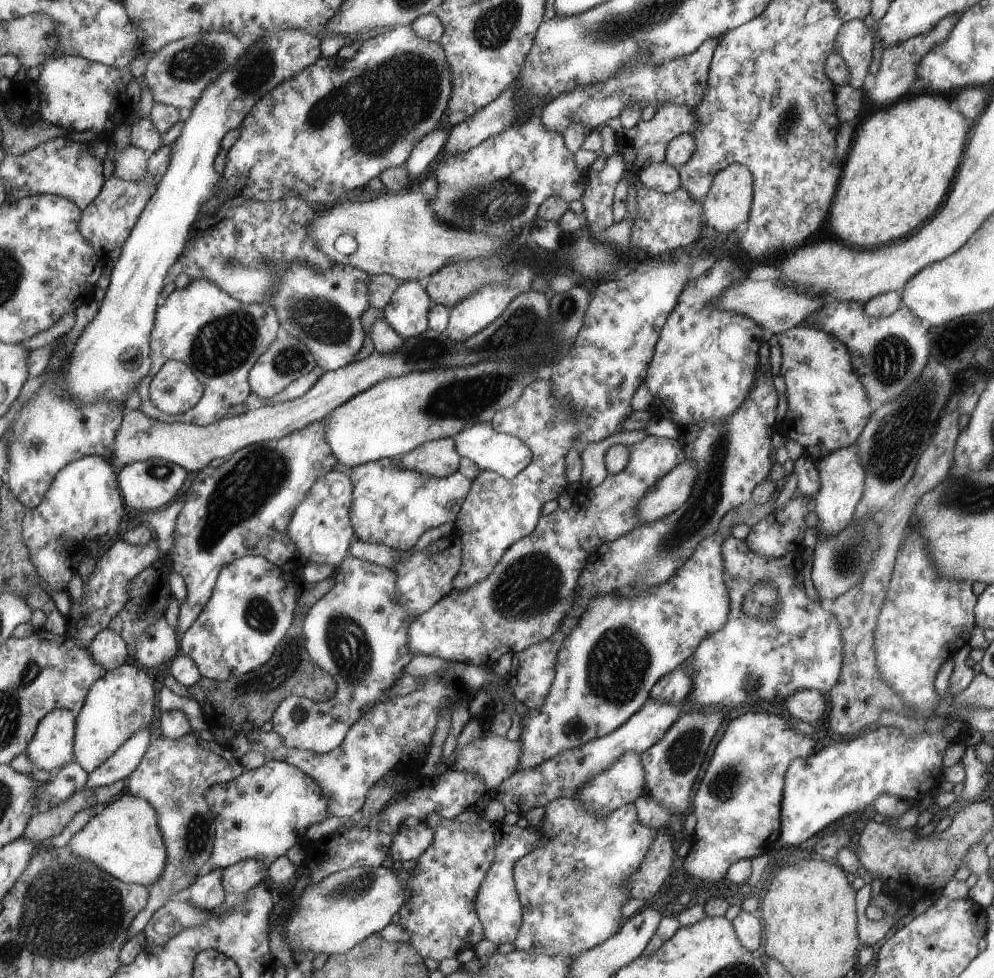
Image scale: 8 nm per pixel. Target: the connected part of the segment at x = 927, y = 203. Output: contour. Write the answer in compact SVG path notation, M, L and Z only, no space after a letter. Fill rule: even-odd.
M926 92L911 93L909 97L896 102L878 112L874 112L870 118L866 118L858 128L856 128L857 138L855 143L852 144L852 151L848 152L848 158L844 162L843 179L839 183L839 191L835 196L834 203L832 204L832 220L830 220L830 228L832 232L848 246L853 246L854 249L874 249L883 247L890 243L895 243L896 240L904 239L908 237L908 234L912 234L914 230L918 230L918 226L922 226L928 218L934 217L934 212L942 206L946 194L950 192L951 185L956 175L956 170L962 161L962 154L964 154L964 148L968 137L968 122L966 118L958 112L958 110L952 110L952 106L949 104L949 100L945 96L930 94Z

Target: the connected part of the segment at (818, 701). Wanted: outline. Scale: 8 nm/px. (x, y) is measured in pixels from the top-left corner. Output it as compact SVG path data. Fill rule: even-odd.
M808 688L792 692L788 699L782 700L782 703L790 715L803 721L808 727L818 722L828 708L828 702L822 696L822 692Z

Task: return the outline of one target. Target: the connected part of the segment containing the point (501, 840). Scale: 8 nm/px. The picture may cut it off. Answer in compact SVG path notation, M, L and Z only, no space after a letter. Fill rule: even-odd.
M498 825L498 851L495 863L480 884L476 894L476 915L484 930L483 939L492 941L496 945L510 944L514 942L516 932L522 927L525 910L522 899L518 894L518 886L515 884L515 866L528 852L538 848L542 844L542 834L538 829L531 827L519 828L517 825Z

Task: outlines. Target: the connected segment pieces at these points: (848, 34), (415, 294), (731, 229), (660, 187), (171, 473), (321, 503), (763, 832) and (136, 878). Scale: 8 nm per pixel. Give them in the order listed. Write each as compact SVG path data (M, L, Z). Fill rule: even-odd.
M850 20L843 25L836 40L835 53L844 60L848 68L850 85L860 89L874 54L874 36L862 20Z
M401 281L383 309L384 319L400 337L414 339L428 330L433 306L430 294L419 281Z
M733 163L715 176L711 191L707 193L707 198L702 202L704 204L705 224L714 229L715 234L736 235L750 219L750 202L753 202L752 182L755 182L755 180L752 180L752 174L746 166Z
M666 162L650 164L638 174L640 185L656 192L671 194L682 187L678 168Z
M149 459L126 464L119 471L120 493L123 494L124 504L142 513L146 513L146 510L162 509L162 506L166 504L170 505L170 502L178 496L178 492L182 490L180 486L184 484L188 476L186 469L163 459Z
M328 472L316 480L303 503L296 508L287 532L292 544L299 550L303 563L318 564L336 568L343 563L352 540L356 539L355 526L351 522L351 508L354 504L355 486L349 472Z
M746 712L728 724L722 740L714 748L705 773L702 774L700 788L696 790L694 816L696 825L691 837L691 848L684 861L684 870L691 877L704 880L725 880L726 872L738 860L748 860L760 856L760 846L764 844L764 854L773 850L778 842L778 830L782 830L782 801L787 769L792 760L808 758L814 753L816 742L805 734L792 732L782 716Z
M125 792L114 803L110 803L94 815L80 832L70 838L67 846L76 856L94 862L117 880L123 881L125 884L147 886L160 880L160 876L167 870L167 846L158 823L158 811L150 802L144 800L143 797L131 796Z

